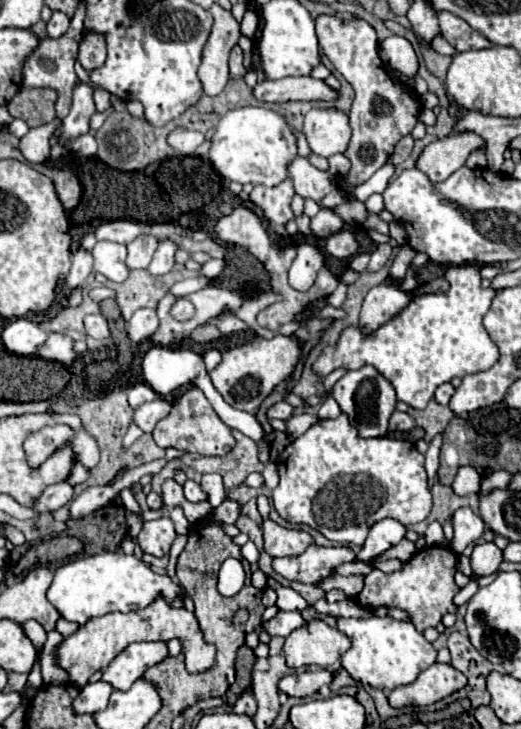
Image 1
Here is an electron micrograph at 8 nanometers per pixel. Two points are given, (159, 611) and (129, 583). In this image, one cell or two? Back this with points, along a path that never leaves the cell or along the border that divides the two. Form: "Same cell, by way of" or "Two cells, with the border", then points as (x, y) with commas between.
Two cells, with the border (105, 615), (110, 612), (128, 613), (143, 610), (150, 606), (150, 604), (153, 604), (158, 598), (164, 599), (168, 606), (172, 608), (184, 607)

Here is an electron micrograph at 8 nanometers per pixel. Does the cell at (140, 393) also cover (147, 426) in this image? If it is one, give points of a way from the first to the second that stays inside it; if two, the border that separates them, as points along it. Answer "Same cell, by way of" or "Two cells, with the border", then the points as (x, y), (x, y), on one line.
Two cells, with the border (134, 409), (142, 407), (142, 404), (150, 403), (152, 400), (157, 400), (160, 396)

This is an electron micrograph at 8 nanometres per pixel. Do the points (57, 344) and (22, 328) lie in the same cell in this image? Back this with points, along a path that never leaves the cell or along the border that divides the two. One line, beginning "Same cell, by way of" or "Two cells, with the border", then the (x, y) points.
Two cells, with the border (37, 355), (38, 348), (41, 348), (42, 344), (45, 344), (46, 340), (48, 340), (49, 333)

